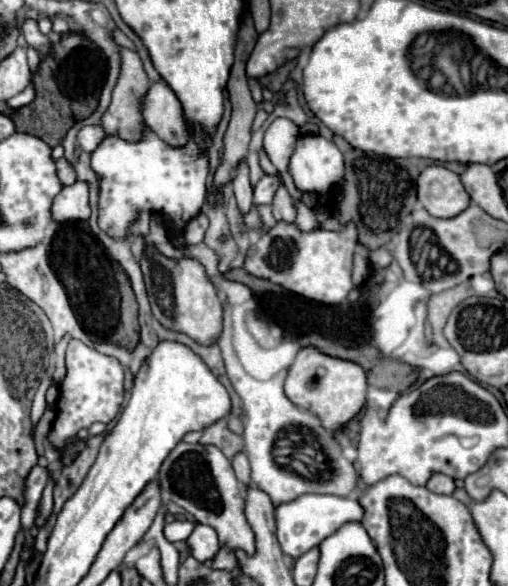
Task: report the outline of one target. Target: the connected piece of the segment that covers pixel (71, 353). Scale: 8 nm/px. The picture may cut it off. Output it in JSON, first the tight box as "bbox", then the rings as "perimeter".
{"bbox":[47,340,123,450],"perimeter":[[[71,340],[65,352],[67,374],[59,384],[59,398],[55,402],[55,424],[47,436],[47,442],[61,450],[71,438],[77,436],[79,430],[89,428],[95,422],[109,424],[123,402],[123,366],[117,358],[107,354],[99,354],[89,346],[83,346],[79,340]]]}

